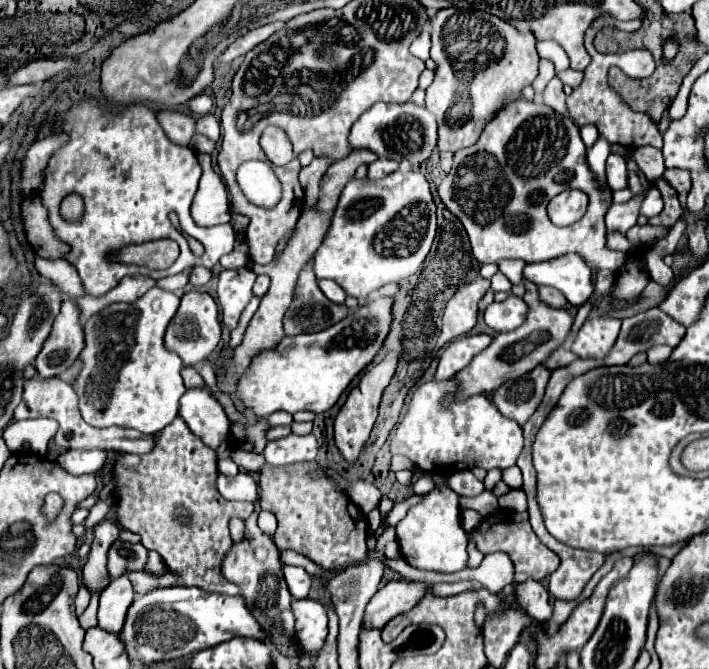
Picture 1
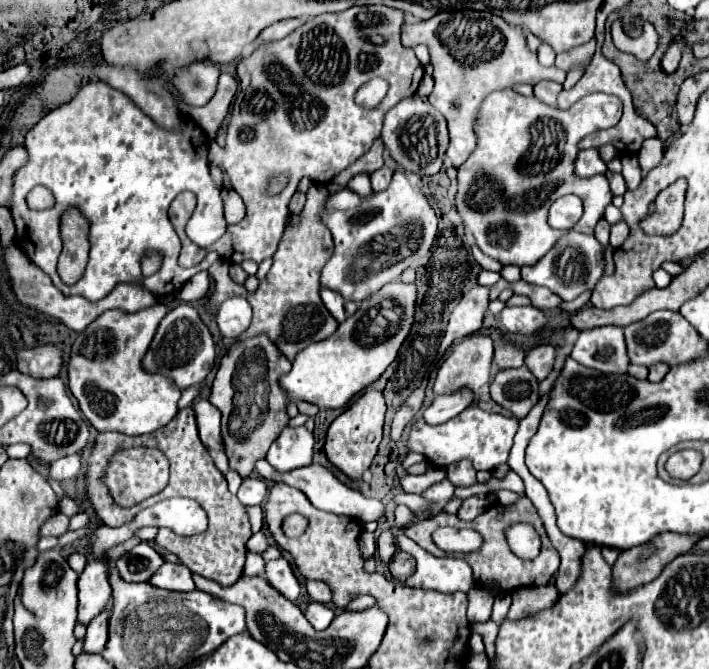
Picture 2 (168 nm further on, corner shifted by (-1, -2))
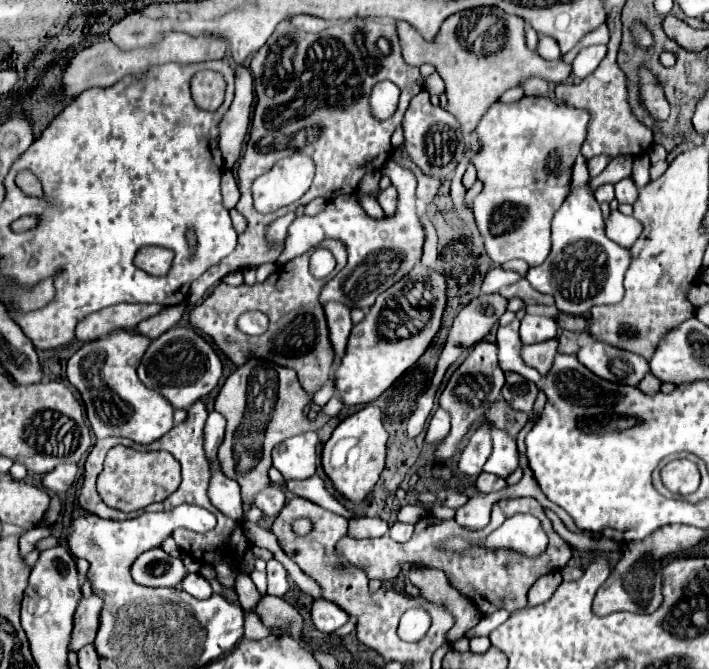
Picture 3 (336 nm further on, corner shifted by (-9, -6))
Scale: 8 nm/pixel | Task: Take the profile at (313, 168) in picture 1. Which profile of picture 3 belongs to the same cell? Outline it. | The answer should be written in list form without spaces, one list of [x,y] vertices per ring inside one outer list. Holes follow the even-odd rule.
[[[324,240],[320,248],[330,250],[336,258],[336,268],[330,276],[316,280],[308,270],[310,252],[306,252],[294,258],[292,262],[278,266],[278,270],[262,284],[228,286],[220,282],[202,304],[190,310],[188,324],[208,334],[212,342],[222,350],[222,354],[234,362],[234,366],[242,366],[250,358],[260,358],[296,370],[302,388],[312,396],[328,382],[332,374],[332,358],[334,358],[332,344],[328,338],[328,326],[326,326],[322,304],[318,302],[318,294],[322,286],[346,264],[346,248],[342,242]],[[248,310],[260,310],[268,316],[270,326],[264,334],[248,336],[236,328],[236,320],[240,318],[240,314]]]

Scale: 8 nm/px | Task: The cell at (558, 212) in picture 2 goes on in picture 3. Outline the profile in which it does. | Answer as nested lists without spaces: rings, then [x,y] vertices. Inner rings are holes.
[[[586,184],[574,190],[554,214],[552,250],[540,266],[528,270],[526,278],[538,292],[554,296],[560,312],[582,316],[588,314],[592,306],[618,304],[624,298],[622,280],[630,260],[630,248],[612,242],[604,234],[600,204]]]

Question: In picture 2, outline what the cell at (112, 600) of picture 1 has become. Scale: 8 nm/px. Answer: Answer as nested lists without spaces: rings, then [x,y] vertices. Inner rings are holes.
[[[110,604],[104,612],[100,612],[90,624],[84,640],[84,652],[100,652],[108,642],[108,620],[110,620]]]

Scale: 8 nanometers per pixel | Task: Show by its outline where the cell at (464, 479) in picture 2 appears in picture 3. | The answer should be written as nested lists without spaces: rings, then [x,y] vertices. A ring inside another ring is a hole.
[[[484,420],[470,436],[466,448],[460,454],[458,460],[458,472],[466,474],[466,476],[478,476],[482,472],[484,462],[488,460],[490,452],[492,452],[492,432],[494,424],[490,420]]]

